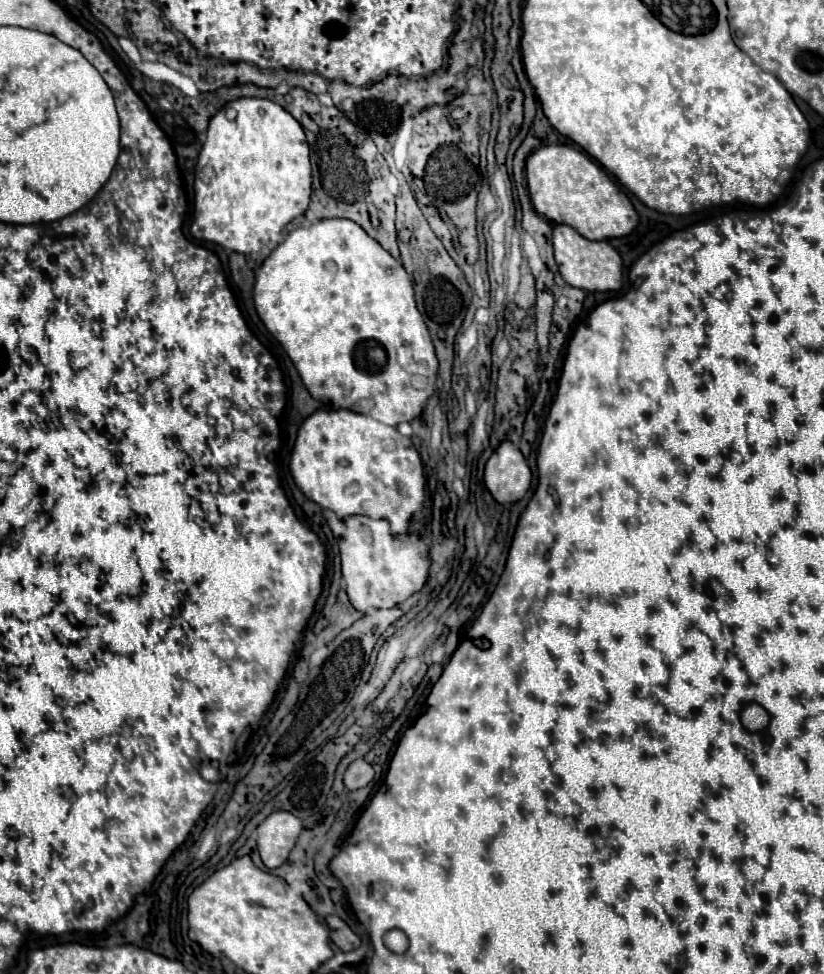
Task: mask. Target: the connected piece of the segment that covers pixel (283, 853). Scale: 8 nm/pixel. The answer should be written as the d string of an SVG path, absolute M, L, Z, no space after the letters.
M279 810L269 814L257 826L257 850L261 854L263 864L267 868L281 866L289 858L289 852L295 846L301 830L301 820L291 812Z

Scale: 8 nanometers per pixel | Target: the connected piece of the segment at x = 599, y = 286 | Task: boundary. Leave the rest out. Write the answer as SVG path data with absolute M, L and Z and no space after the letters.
M559 224L553 230L553 246L555 246L555 262L559 266L559 272L567 284L573 288L581 288L587 292L607 292L607 290L619 290L621 288L621 256L607 240L587 240L581 234L577 234L567 224Z

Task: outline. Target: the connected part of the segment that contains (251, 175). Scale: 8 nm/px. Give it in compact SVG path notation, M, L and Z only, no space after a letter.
M239 98L211 118L206 135L195 166L195 216L191 234L241 254L259 252L271 236L284 231L287 224L309 206L313 172L305 132L283 106L267 98Z

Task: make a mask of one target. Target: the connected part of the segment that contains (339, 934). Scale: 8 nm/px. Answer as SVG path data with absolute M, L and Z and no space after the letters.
M327 916L325 922L327 922L329 928L331 928L329 938L331 938L331 942L333 942L339 950L349 952L349 950L359 948L359 944L361 944L359 936L357 936L339 916Z

